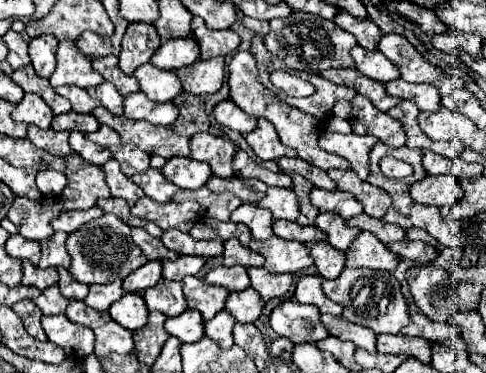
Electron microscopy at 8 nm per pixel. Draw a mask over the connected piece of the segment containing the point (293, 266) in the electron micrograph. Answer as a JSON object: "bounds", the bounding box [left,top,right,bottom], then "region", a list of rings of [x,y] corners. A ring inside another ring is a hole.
{"bounds":[249,235,313,273],"region":[[[271,235],[267,241],[251,239],[249,247],[265,257],[265,269],[271,273],[297,273],[313,265],[313,257],[301,241],[285,241]]]}

